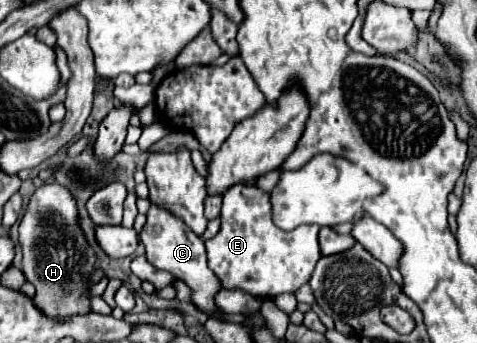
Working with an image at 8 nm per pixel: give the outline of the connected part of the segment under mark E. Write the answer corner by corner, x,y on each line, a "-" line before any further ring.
232,185
224,193
220,217
222,217
222,227
216,237
206,241
206,253
208,253
208,265
222,279
224,289
242,289
254,297
270,299
280,293
294,293
296,289
308,283
308,277
312,275
312,269
320,259
320,247
318,247
320,227
318,225
298,225
292,231
278,229
272,221
270,193
254,185

